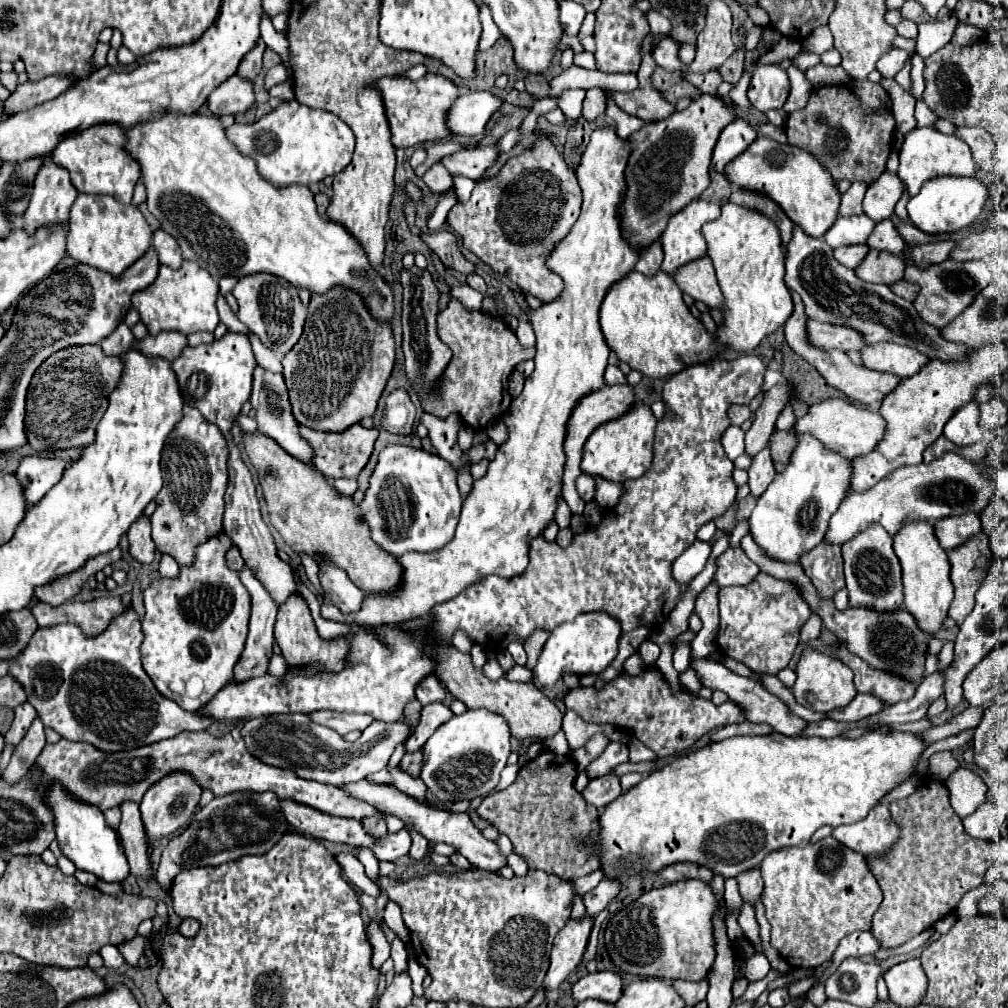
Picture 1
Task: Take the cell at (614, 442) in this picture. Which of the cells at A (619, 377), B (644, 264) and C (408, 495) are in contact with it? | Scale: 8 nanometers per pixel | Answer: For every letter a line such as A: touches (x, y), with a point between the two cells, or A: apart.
A: apart
B: apart
C: apart

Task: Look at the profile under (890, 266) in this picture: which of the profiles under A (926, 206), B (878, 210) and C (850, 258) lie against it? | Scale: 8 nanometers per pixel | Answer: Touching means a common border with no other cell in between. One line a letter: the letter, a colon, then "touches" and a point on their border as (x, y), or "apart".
A: apart
B: apart
C: touches (862, 259)

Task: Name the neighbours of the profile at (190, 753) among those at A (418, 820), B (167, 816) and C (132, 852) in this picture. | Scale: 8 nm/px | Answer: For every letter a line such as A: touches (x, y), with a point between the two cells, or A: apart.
A: touches (373, 805)
B: touches (169, 774)
C: touches (128, 800)

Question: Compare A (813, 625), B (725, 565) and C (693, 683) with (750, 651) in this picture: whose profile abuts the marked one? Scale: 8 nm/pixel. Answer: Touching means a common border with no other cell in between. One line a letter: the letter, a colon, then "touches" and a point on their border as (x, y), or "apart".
A: touches (803, 626)
B: touches (740, 584)
C: apart

